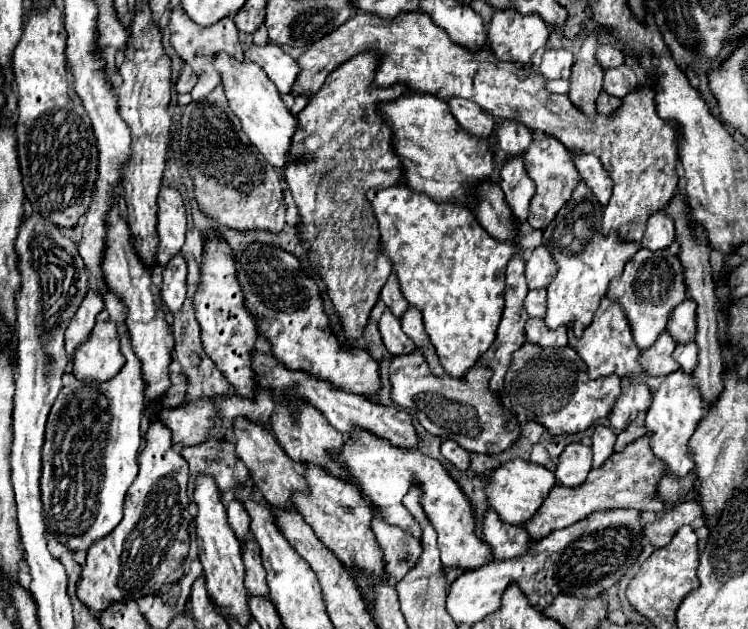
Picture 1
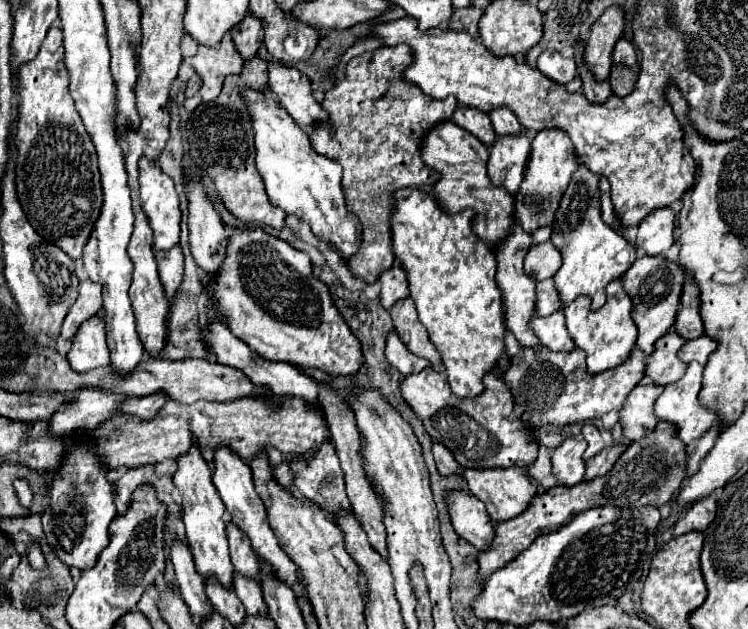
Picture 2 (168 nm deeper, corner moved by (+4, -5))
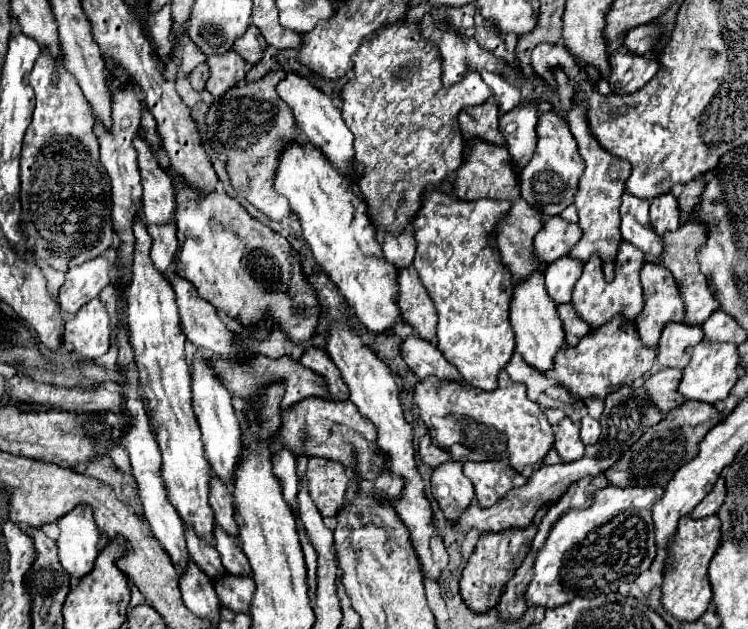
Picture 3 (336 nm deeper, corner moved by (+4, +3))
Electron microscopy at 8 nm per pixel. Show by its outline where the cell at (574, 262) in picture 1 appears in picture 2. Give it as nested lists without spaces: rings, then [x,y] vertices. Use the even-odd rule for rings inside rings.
[[[580,164],[578,170],[572,174],[572,182],[562,198],[562,206],[554,220],[552,242],[558,246],[564,258],[562,268],[554,274],[554,282],[564,306],[568,306],[570,300],[574,300],[578,294],[586,294],[592,298],[594,310],[598,310],[606,302],[606,284],[622,276],[636,260],[634,244],[630,244],[622,236],[622,232],[606,226],[600,216],[598,178],[600,174],[594,174],[584,164]]]

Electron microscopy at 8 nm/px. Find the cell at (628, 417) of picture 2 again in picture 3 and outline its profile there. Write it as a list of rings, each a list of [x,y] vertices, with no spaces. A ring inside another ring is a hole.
[[[664,368],[644,380],[644,390],[648,400],[662,412],[668,414],[672,408],[684,404],[684,398],[676,392],[678,380],[682,376],[680,368]]]

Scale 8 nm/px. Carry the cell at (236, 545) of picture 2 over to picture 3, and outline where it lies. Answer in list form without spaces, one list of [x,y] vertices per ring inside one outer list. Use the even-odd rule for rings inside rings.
[[[212,476],[210,482],[210,506],[214,510],[216,524],[222,526],[234,542],[238,542],[238,524],[234,522],[234,500],[230,490],[216,476]]]

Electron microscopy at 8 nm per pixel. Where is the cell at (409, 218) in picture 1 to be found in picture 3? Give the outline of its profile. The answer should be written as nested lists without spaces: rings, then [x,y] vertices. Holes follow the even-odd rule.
[[[428,192],[422,200],[418,214],[412,220],[414,240],[416,240],[416,258],[414,268],[428,290],[436,312],[438,312],[438,348],[452,362],[462,378],[478,390],[494,390],[496,376],[510,360],[516,340],[508,322],[508,304],[512,296],[512,274],[502,266],[500,254],[492,242],[494,226],[506,214],[510,202],[498,200],[476,200],[464,202],[444,192]]]

